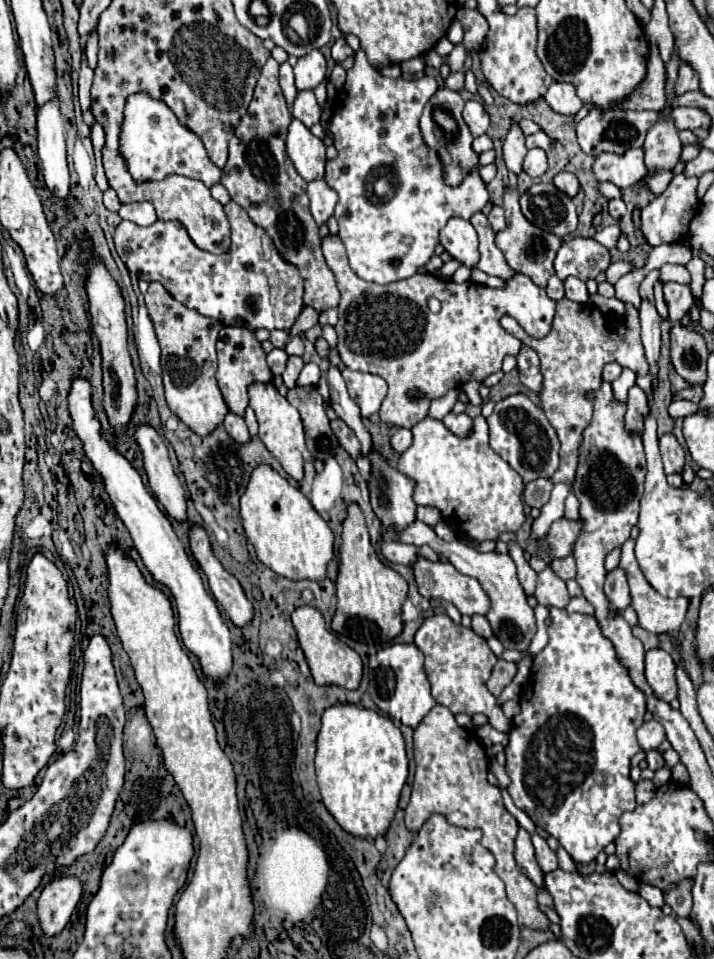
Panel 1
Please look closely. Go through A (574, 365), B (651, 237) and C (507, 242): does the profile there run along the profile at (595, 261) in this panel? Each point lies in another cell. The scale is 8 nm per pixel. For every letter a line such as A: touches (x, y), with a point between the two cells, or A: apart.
A: apart
B: apart
C: touches (555, 257)

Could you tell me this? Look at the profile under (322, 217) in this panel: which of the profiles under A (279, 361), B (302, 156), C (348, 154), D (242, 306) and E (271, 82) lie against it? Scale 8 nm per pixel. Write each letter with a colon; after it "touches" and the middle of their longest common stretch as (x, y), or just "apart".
A: apart
B: touches (314, 179)
C: touches (335, 193)
D: apart
E: touches (309, 206)

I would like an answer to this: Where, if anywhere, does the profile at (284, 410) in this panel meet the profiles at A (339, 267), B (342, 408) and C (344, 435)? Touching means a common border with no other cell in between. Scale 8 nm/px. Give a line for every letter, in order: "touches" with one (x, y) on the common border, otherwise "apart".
A: apart
B: apart
C: apart

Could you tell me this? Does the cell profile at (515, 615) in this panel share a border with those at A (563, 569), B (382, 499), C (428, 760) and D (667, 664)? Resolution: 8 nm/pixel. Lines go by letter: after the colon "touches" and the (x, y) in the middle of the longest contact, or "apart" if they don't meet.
A: apart
B: touches (402, 531)
C: apart
D: apart

